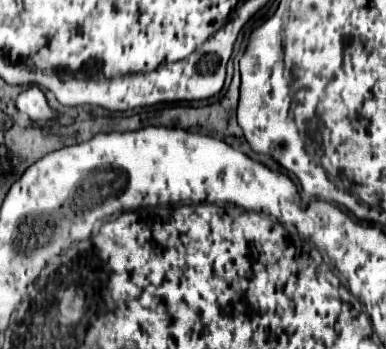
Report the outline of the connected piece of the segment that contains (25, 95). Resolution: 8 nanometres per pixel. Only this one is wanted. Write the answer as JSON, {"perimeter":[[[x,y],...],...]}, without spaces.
{"perimeter":[[[28,87],[16,97],[16,109],[20,113],[26,113],[32,121],[46,121],[54,119],[56,113],[48,107],[48,101],[44,93],[38,87]]]}

